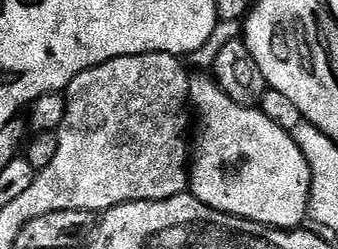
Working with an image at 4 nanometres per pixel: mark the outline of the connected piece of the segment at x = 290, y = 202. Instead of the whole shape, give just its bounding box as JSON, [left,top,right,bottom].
[189,74,311,229]

